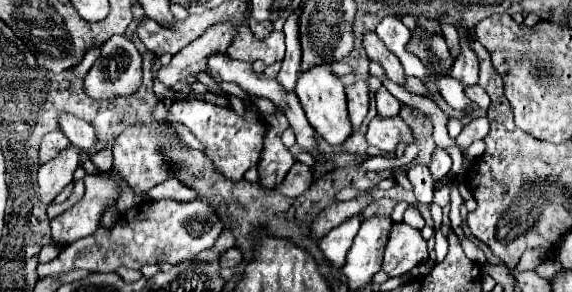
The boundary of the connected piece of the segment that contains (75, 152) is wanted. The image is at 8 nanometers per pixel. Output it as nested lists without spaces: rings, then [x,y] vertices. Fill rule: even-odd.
[[[69,144],[59,152],[59,156],[39,168],[39,198],[43,204],[51,204],[53,198],[73,180],[73,172],[79,166],[81,154],[81,148]]]

